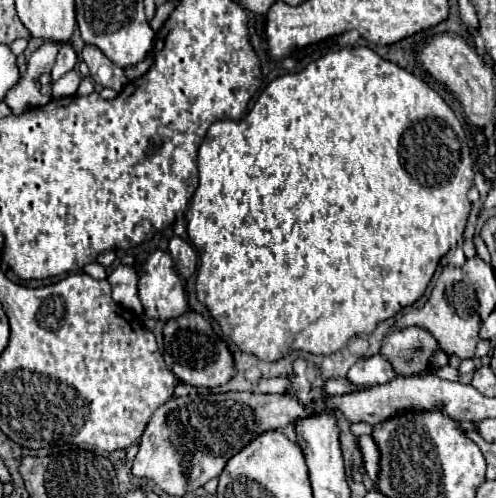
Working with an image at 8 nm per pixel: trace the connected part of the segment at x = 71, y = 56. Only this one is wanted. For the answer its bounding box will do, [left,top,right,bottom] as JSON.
[52,44,76,82]

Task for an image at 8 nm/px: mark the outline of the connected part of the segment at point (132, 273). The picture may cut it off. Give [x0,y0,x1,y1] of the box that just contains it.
[108,266,142,314]

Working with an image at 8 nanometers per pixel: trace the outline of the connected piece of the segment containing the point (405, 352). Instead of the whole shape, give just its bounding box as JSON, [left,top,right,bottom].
[380,328,438,376]

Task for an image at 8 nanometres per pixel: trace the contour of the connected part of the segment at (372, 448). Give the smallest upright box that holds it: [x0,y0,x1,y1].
[358,436,380,482]

